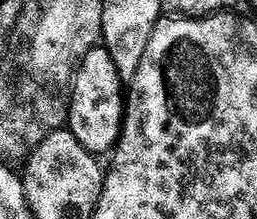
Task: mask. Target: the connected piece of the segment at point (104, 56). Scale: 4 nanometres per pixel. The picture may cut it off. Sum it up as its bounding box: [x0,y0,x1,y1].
[68,47,124,154]

